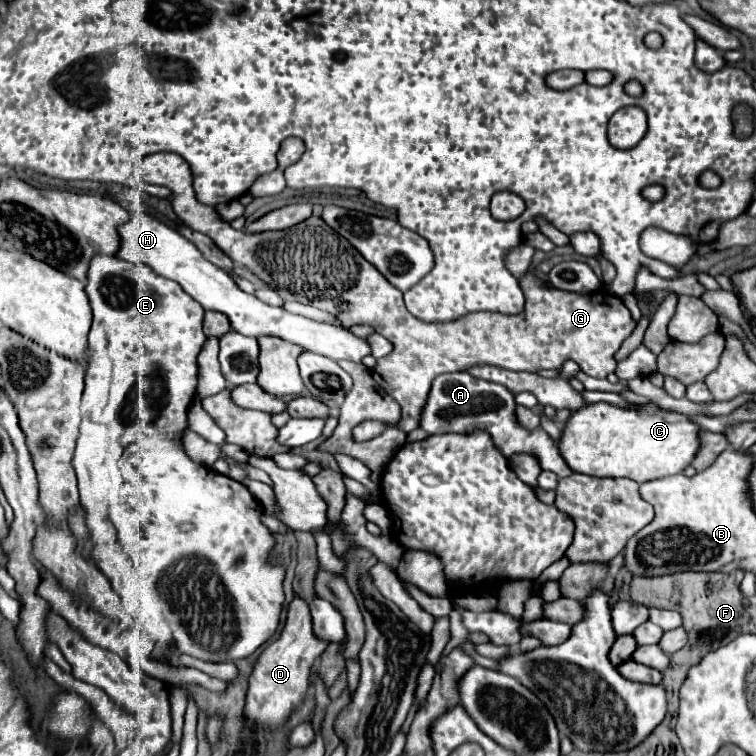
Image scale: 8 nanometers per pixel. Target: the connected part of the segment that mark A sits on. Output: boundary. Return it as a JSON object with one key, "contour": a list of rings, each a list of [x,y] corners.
{"contour":[[[452,372],[452,374],[440,374],[432,382],[432,390],[428,394],[428,400],[420,414],[420,428],[428,434],[446,434],[446,432],[472,432],[472,430],[486,430],[498,450],[508,458],[516,452],[528,452],[536,454],[540,460],[540,466],[544,470],[554,472],[558,478],[566,478],[572,474],[570,466],[566,466],[564,458],[560,456],[554,442],[550,442],[550,436],[538,426],[536,430],[524,430],[514,414],[514,394],[494,382],[478,380],[468,372]]]}

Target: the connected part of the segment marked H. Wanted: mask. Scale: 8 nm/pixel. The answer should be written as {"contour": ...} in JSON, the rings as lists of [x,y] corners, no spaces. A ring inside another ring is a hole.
{"contour":[[[134,212],[130,222],[118,228],[118,234],[122,238],[122,248],[118,252],[118,258],[126,262],[144,262],[148,264],[156,274],[174,280],[182,286],[182,290],[192,296],[204,310],[216,310],[228,316],[232,328],[244,336],[260,338],[260,336],[274,336],[282,338],[286,342],[298,344],[308,352],[322,354],[332,360],[350,360],[350,362],[360,362],[364,356],[370,354],[370,346],[366,340],[356,338],[350,334],[346,328],[336,328],[332,324],[322,324],[314,322],[304,316],[290,314],[284,308],[274,308],[270,304],[264,304],[258,300],[254,294],[246,294],[238,288],[234,278],[220,270],[218,266],[210,264],[202,252],[186,240],[180,232],[170,230],[166,224],[160,220],[152,218],[146,212]]]}

